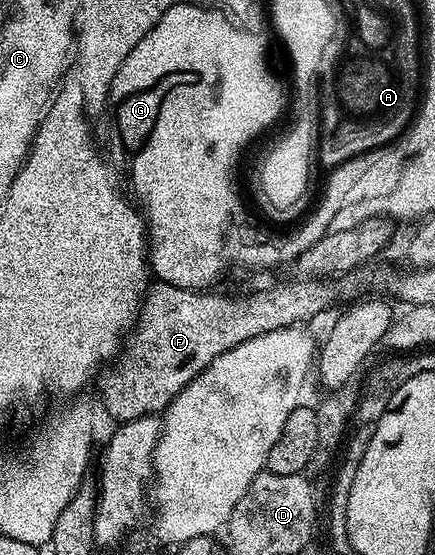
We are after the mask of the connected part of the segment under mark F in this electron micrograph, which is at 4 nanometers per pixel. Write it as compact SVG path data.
M295 278L289 284L280 284L277 288L264 288L261 292L252 292L249 296L240 296L231 300L228 296L219 296L216 290L193 290L179 288L173 284L149 283L144 299L140 302L140 315L134 325L136 337L126 344L128 353L109 370L107 376L101 375L100 400L104 408L116 419L116 422L137 420L143 416L156 416L163 413L168 404L182 389L194 379L204 368L218 358L218 354L226 354L226 350L234 350L242 342L250 338L258 338L258 334L270 334L270 330L282 330L303 325L304 320L312 320L319 312L324 312L340 296L337 281L332 278Z

